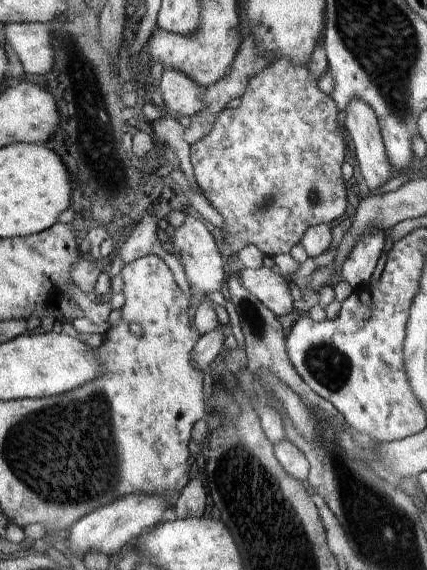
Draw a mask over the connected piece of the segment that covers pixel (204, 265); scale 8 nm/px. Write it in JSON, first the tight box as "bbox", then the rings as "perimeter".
{"bbox":[170,214,227,295],"perimeter":[[[186,214],[184,224],[178,228],[171,228],[170,234],[173,236],[172,253],[181,260],[188,283],[191,283],[203,295],[211,291],[220,291],[227,272],[223,270],[223,259],[207,222]]]}

